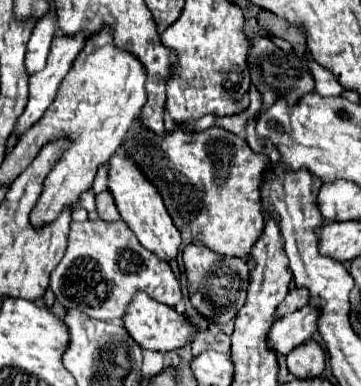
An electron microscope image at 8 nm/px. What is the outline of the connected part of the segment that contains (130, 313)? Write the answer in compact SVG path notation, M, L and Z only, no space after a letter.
M137 293L133 297L131 305L127 307L127 317L123 319L123 325L143 349L161 351L161 353L189 345L193 341L193 337L199 333L199 327L189 317L185 317L183 313L177 313L169 305L163 305L151 297L147 297L145 293Z

